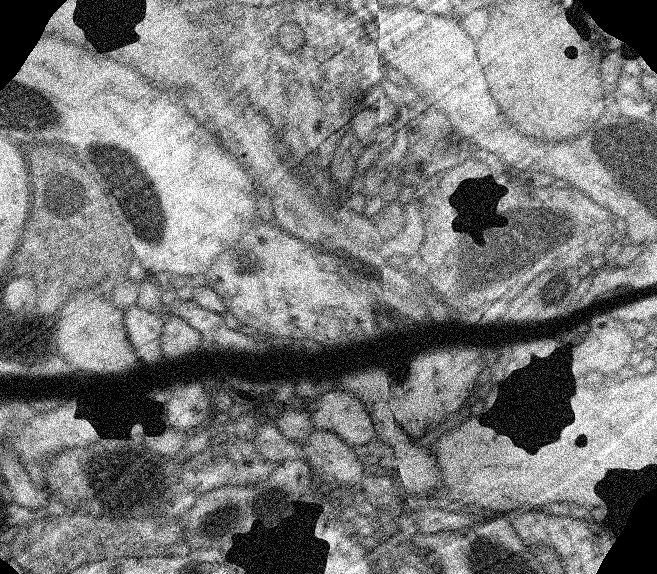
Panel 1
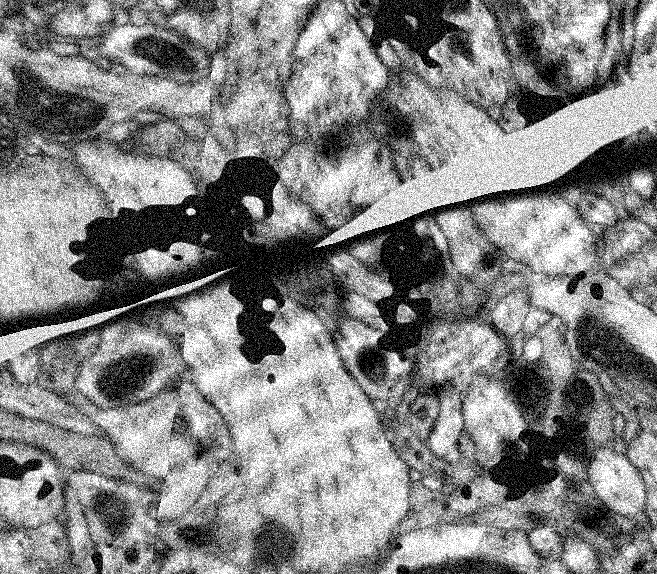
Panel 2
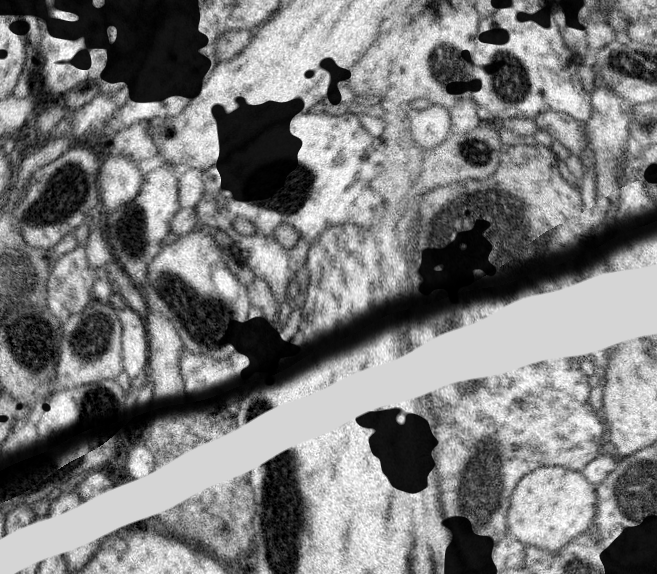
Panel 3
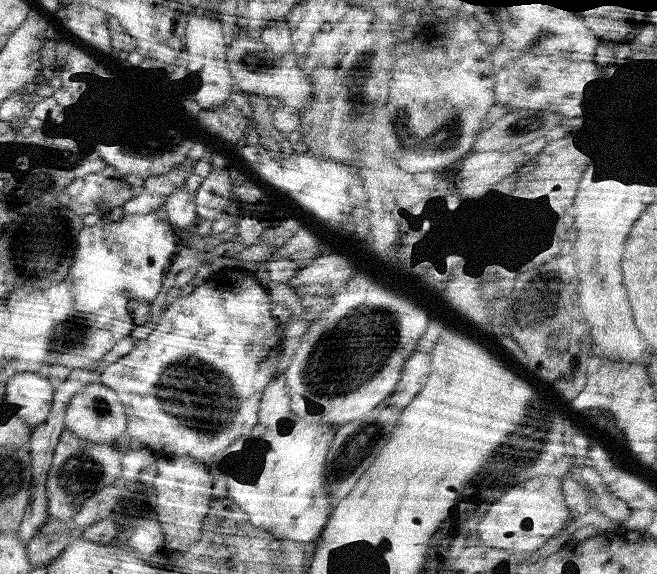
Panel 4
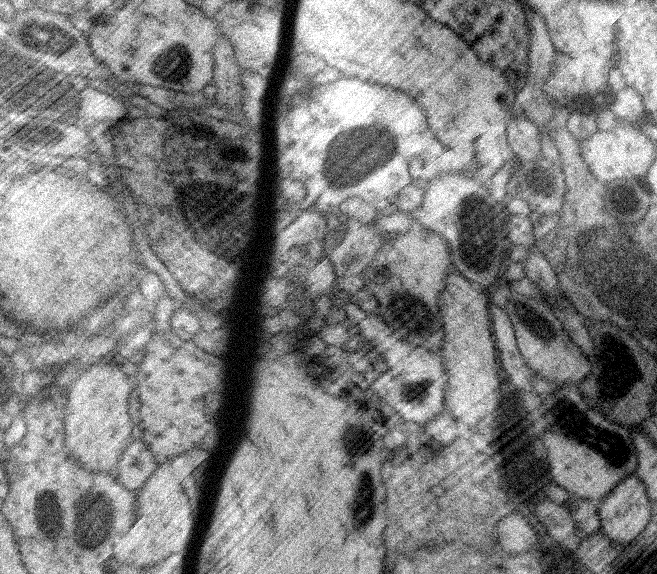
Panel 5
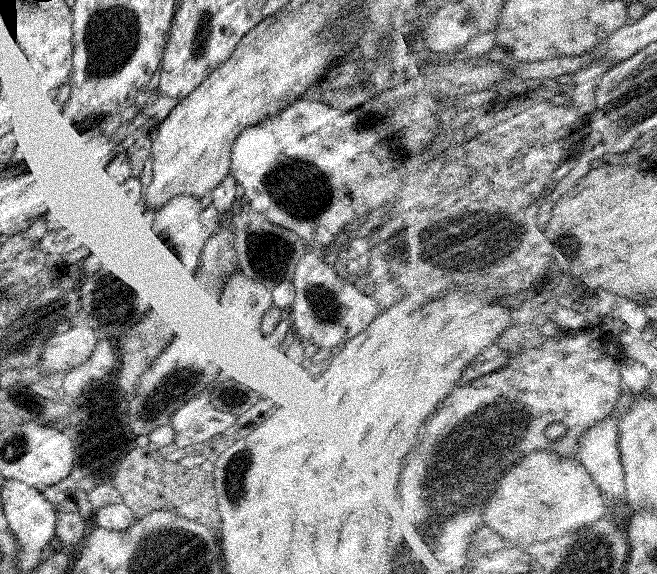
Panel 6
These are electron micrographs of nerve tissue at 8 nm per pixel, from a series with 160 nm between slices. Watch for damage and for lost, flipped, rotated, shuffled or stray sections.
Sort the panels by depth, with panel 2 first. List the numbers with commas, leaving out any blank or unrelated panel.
2, 6, 5, 3, 1, 4

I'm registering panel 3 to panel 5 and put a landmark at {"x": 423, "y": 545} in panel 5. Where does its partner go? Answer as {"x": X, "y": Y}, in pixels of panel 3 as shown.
{"x": 213, "y": 512}

